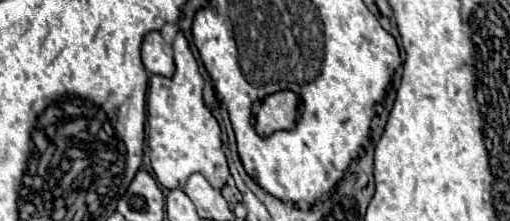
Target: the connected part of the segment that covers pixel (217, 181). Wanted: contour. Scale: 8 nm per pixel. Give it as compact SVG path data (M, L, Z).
M182 32L174 38L176 74L172 78L150 76L148 90L148 156L156 180L166 188L184 188L190 174L200 172L212 188L222 190L230 170L222 150L220 126L202 100L202 76L198 62Z

